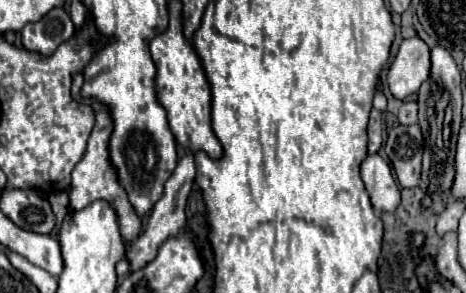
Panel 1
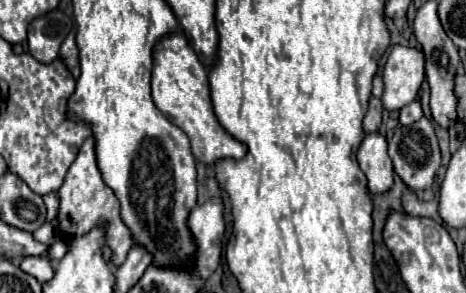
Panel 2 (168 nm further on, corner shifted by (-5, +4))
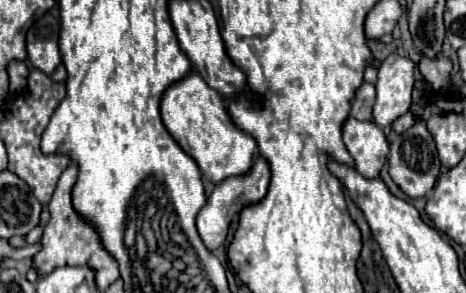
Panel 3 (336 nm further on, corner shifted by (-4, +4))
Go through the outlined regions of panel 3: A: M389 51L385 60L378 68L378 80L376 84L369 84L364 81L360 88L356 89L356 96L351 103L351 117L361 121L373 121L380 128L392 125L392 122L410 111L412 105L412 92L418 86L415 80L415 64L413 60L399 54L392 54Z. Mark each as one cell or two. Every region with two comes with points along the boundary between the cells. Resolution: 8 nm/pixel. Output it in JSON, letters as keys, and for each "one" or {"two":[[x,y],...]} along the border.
{"A":{"two":[[374,85],[375,99],[371,109],[372,120]]}}

